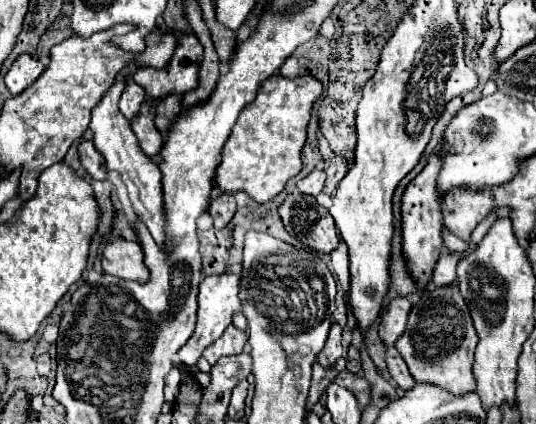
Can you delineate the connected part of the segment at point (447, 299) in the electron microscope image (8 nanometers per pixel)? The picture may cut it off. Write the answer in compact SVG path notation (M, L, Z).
M456 284L426 290L418 304L412 306L408 316L408 326L402 338L396 342L400 356L406 360L410 374L416 382L438 384L452 394L466 394L476 390L474 384L474 348L478 344L478 334L470 316L470 310Z

